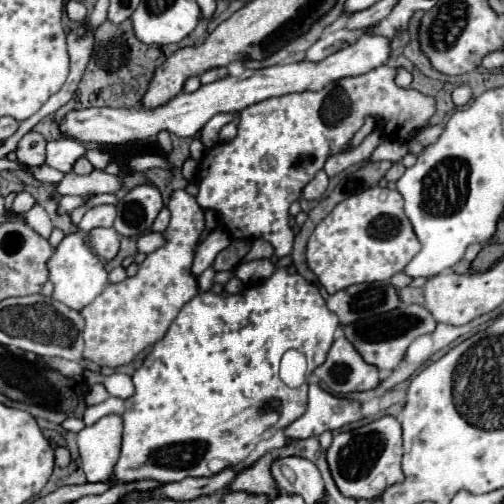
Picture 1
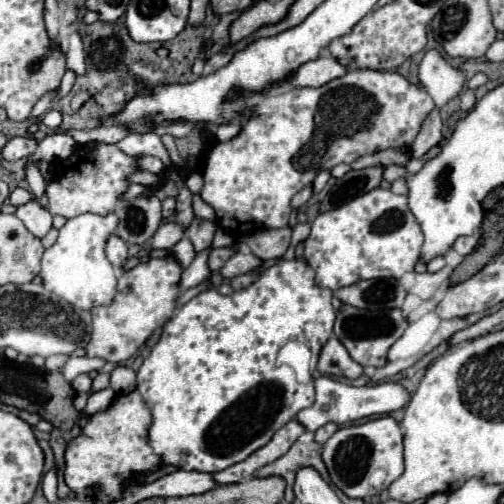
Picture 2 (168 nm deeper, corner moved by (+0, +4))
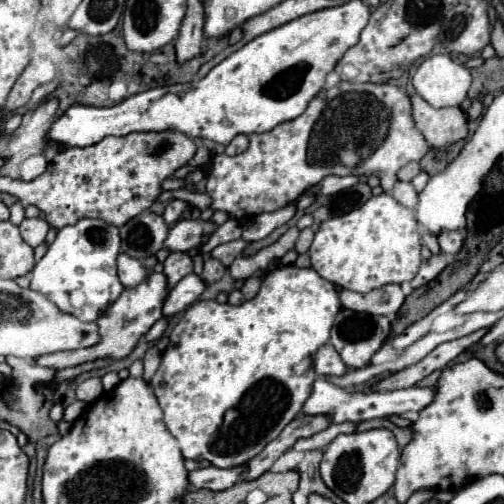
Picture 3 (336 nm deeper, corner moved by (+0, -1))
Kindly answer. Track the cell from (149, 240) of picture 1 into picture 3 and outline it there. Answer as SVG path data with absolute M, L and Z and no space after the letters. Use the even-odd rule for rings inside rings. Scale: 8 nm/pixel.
M181 219L169 227L169 235L165 239L165 249L169 251L189 251L199 245L203 233L213 233L217 229L211 221L199 219Z

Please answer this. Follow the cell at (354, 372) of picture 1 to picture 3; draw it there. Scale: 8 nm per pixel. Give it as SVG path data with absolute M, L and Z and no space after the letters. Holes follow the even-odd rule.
M331 343L323 345L323 347L315 353L315 357L313 357L313 367L315 367L315 373L317 373L317 375L323 375L323 377L327 377L327 375L337 375L337 377L341 377L341 375L347 373L347 367L345 367L341 355L337 355L337 351L335 351L335 347L333 347Z

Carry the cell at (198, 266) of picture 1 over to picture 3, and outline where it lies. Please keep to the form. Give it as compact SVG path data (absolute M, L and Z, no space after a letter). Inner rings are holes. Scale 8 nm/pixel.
M189 273L187 277L183 277L171 289L171 293L169 293L167 301L165 301L165 307L163 307L163 315L167 315L167 317L177 315L179 311L183 311L191 303L195 303L199 299L199 295L203 293L203 289L205 289L205 281L199 275Z

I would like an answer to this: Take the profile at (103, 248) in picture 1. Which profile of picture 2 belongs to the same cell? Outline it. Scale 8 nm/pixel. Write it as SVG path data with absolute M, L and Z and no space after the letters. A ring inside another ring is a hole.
M117 236L109 238L109 242L107 242L107 258L115 268L123 268L123 264L127 262L127 244Z

